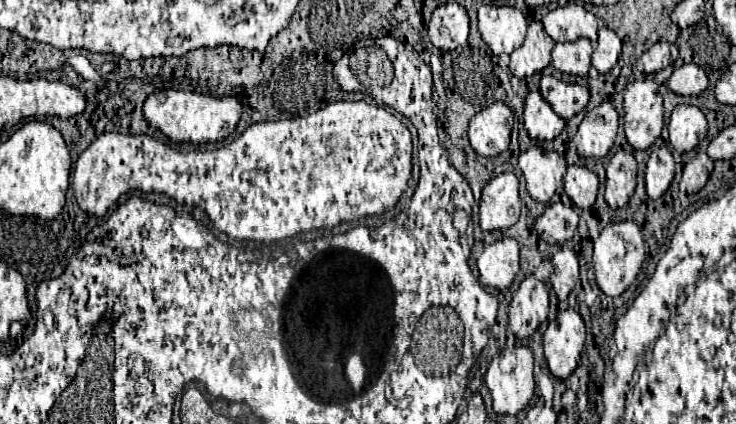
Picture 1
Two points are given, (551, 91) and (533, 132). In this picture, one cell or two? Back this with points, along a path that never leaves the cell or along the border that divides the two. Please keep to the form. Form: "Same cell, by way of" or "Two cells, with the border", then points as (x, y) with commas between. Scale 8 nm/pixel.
Two cells, with the border (537, 88), (540, 95), (550, 104), (554, 113), (567, 121)

